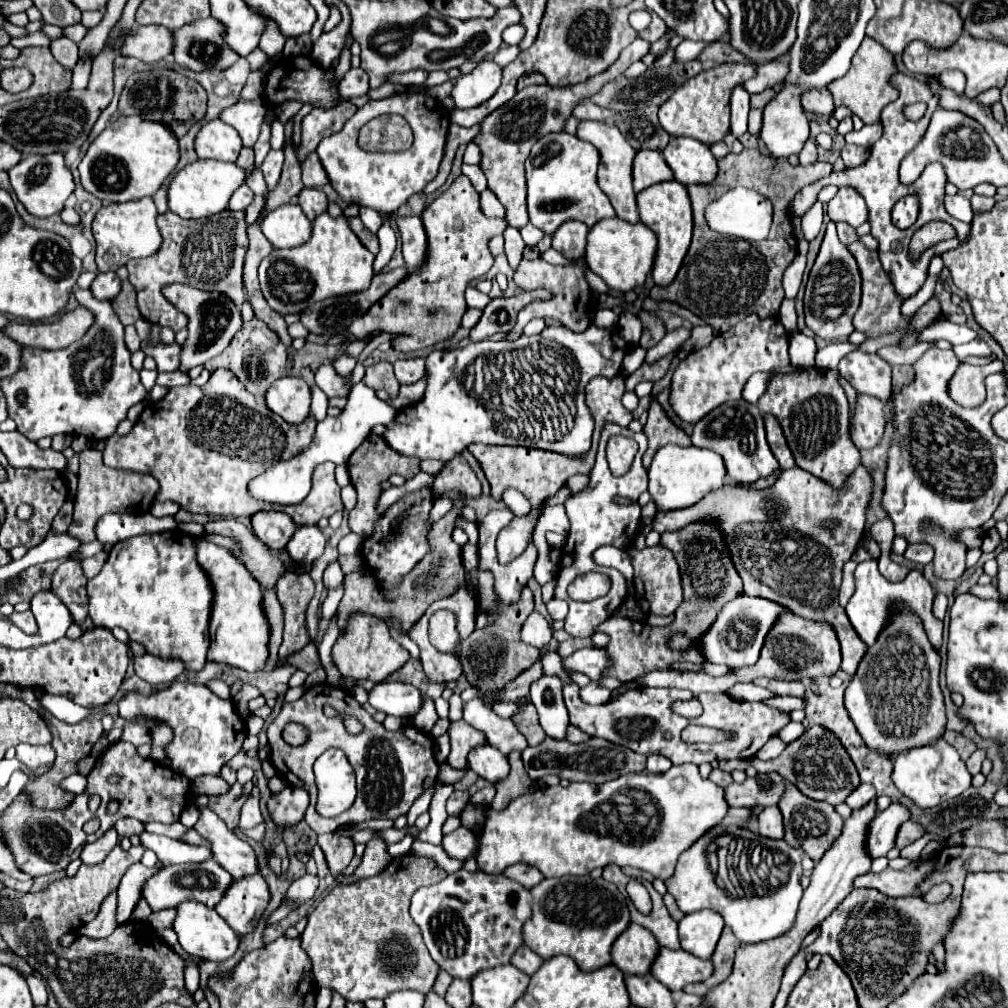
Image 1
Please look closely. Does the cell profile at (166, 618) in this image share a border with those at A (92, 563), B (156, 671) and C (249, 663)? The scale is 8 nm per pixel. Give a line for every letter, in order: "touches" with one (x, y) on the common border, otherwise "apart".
A: touches (101, 568)
B: touches (169, 657)
C: touches (213, 598)

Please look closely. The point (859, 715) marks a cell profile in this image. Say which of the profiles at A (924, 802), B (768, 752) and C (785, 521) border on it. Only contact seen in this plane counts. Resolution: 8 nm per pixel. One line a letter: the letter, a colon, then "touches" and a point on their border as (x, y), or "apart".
A: touches (915, 748)
B: apart
C: touches (860, 661)

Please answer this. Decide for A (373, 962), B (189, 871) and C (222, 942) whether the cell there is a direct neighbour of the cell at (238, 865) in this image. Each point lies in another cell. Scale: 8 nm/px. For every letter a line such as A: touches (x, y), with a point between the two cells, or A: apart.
A: apart
B: touches (223, 868)
C: apart

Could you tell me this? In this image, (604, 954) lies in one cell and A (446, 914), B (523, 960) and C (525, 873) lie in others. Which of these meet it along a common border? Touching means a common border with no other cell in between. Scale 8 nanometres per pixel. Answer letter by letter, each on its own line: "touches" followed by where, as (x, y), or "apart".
A: touches (528, 919)
B: touches (534, 951)
C: touches (538, 883)

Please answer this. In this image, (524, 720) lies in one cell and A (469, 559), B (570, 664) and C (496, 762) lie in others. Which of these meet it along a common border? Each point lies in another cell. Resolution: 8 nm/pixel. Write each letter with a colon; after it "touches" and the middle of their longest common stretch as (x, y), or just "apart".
A: apart
B: apart
C: apart

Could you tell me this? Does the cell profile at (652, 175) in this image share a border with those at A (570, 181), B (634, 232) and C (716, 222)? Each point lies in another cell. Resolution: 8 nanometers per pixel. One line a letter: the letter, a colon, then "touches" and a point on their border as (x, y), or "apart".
A: apart
B: apart
C: apart

